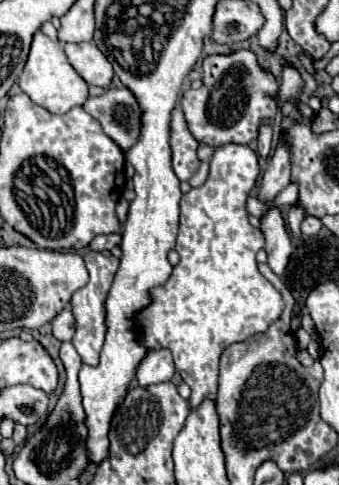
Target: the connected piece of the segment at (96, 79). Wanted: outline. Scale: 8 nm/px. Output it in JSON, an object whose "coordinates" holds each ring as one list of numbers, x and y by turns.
{"coordinates":[[67,42,63,44,69,64,87,82,107,88,113,78,111,62,97,50,95,42]]}

